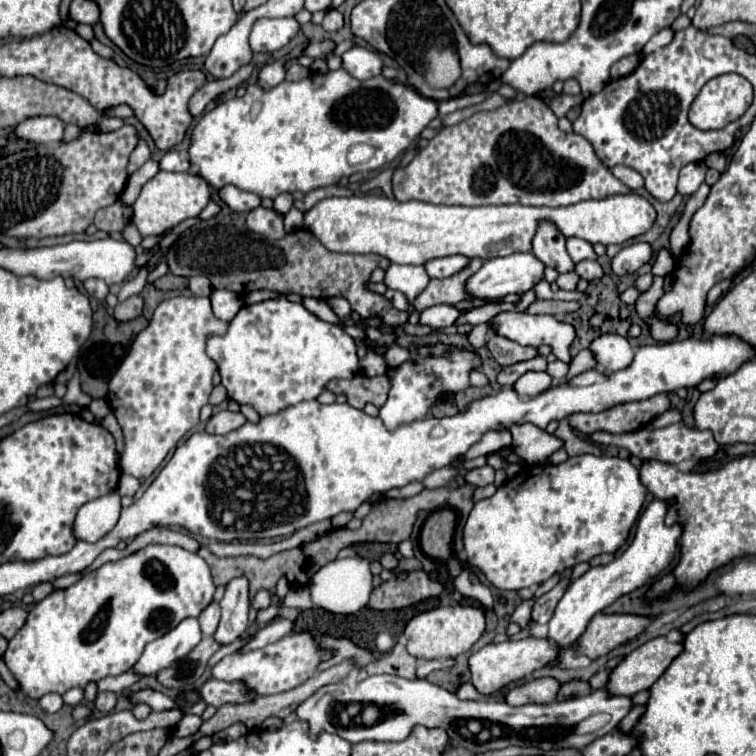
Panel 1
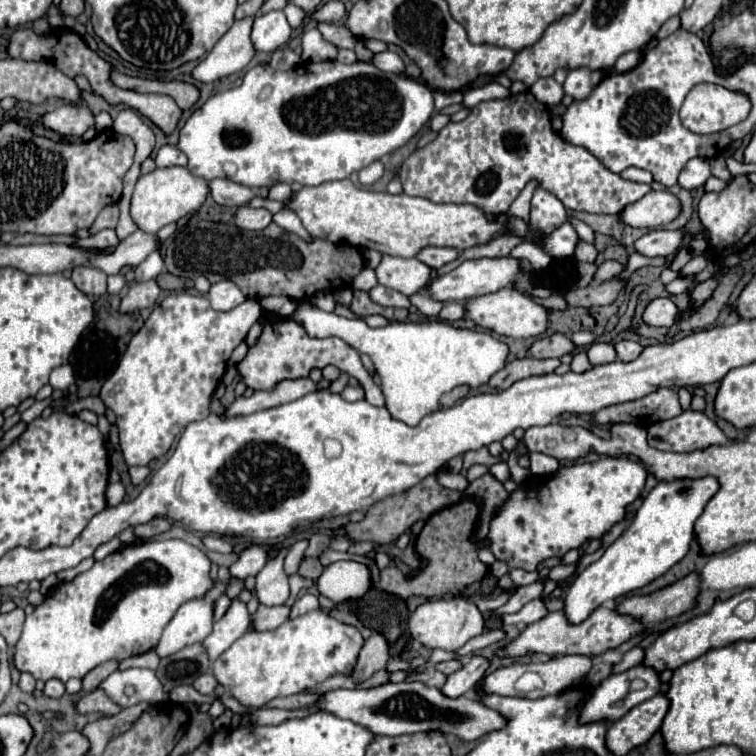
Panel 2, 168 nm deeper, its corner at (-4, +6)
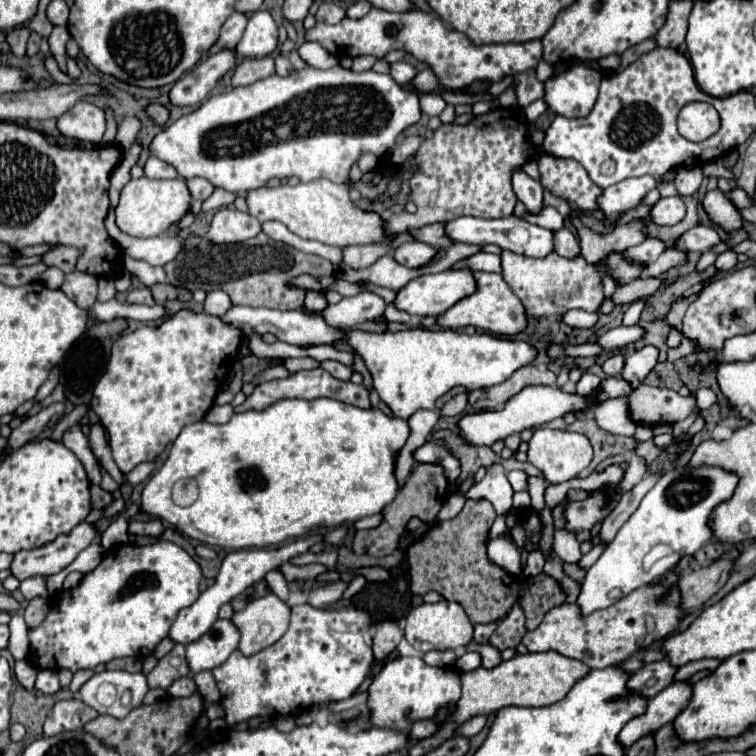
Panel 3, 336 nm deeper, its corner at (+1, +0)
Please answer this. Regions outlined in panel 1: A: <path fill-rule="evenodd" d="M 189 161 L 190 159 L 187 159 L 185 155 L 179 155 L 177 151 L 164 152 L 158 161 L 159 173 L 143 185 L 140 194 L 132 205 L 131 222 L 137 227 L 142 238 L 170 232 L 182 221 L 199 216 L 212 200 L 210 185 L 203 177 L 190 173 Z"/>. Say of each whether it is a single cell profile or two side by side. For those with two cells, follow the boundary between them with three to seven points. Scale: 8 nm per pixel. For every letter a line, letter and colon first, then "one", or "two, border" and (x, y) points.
A: two, border (160, 170), (175, 171), (189, 172)

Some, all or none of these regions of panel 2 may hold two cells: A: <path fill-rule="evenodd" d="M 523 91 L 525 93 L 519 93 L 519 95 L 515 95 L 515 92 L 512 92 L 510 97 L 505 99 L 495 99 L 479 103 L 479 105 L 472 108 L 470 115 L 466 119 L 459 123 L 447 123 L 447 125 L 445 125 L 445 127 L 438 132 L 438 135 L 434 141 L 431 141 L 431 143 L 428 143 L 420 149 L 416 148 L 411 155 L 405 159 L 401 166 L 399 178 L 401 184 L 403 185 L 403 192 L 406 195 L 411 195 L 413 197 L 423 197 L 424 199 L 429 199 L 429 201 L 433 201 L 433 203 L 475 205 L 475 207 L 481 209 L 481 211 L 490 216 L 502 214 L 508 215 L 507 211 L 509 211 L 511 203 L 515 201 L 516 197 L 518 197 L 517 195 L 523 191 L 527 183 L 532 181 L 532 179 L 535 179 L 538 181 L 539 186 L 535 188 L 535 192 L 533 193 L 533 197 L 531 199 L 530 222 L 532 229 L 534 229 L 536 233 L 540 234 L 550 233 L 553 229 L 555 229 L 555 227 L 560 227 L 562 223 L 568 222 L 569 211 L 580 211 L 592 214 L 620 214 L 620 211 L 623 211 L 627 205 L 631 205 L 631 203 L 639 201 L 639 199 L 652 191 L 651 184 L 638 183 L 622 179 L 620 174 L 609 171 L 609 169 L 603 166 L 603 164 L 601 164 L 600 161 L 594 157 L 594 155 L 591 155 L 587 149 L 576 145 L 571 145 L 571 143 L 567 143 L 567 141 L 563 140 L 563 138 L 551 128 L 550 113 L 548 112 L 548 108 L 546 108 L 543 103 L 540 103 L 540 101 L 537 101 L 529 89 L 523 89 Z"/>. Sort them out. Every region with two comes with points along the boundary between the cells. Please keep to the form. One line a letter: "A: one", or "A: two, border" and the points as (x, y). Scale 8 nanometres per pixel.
A: two, border (539, 186), (548, 190), (568, 211)

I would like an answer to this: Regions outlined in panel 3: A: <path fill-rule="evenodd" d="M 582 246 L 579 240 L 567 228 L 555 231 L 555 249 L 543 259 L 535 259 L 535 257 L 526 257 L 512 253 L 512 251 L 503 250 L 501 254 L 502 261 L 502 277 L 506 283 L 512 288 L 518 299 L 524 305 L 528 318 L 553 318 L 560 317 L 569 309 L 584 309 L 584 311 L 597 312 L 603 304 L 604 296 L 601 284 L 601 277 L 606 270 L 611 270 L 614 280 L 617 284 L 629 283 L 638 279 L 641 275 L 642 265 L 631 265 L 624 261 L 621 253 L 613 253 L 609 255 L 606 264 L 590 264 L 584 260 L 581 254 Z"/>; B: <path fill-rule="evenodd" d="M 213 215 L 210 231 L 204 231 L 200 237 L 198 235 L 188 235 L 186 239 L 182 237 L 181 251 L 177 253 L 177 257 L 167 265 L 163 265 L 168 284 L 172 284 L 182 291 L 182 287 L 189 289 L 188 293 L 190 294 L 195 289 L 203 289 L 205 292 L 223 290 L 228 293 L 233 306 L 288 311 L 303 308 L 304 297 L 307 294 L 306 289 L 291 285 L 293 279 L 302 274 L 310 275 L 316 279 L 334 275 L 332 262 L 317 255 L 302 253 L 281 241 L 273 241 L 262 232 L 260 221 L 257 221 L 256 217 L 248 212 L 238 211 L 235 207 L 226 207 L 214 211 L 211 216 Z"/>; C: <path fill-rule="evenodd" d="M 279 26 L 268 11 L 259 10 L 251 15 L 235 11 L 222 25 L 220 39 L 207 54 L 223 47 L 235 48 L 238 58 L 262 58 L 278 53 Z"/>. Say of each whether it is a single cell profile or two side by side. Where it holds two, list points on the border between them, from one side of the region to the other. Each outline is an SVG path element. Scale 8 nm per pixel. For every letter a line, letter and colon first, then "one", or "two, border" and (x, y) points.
A: two, border (554, 252), (566, 258), (574, 258), (581, 254)
B: two, border (261, 232), (240, 242), (229, 243), (212, 242), (202, 234)
C: two, border (249, 15), (245, 29), (235, 47)

